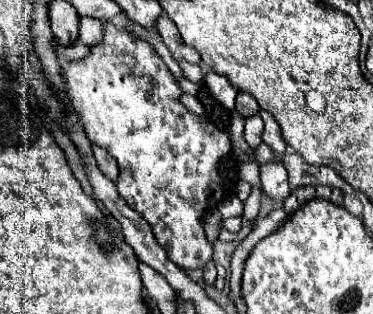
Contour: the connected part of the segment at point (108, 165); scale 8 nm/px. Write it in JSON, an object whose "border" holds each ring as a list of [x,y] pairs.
{"border":[[[93,144],[93,154],[95,154],[95,160],[97,160],[99,168],[105,172],[105,176],[109,176],[111,180],[117,180],[119,168],[117,168],[117,164],[115,164],[115,158],[113,158],[107,150],[103,150],[103,148],[99,148],[99,146],[95,146],[95,144]]]}

